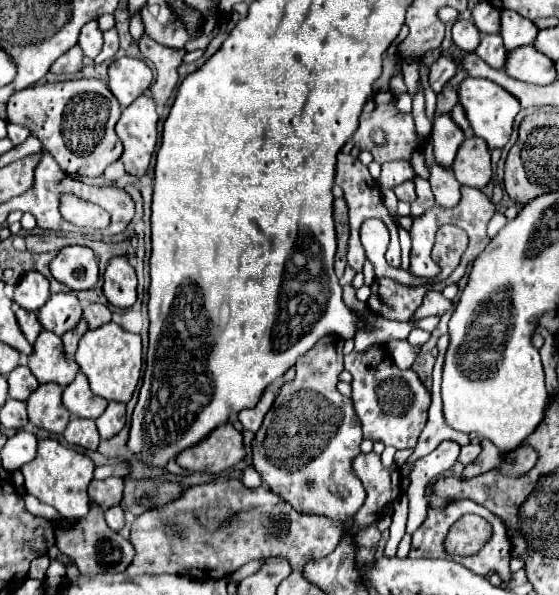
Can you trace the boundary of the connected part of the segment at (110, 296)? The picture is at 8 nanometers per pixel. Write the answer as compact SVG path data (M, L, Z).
M115 256L105 268L103 292L109 304L117 308L131 308L137 300L137 276L127 256Z

